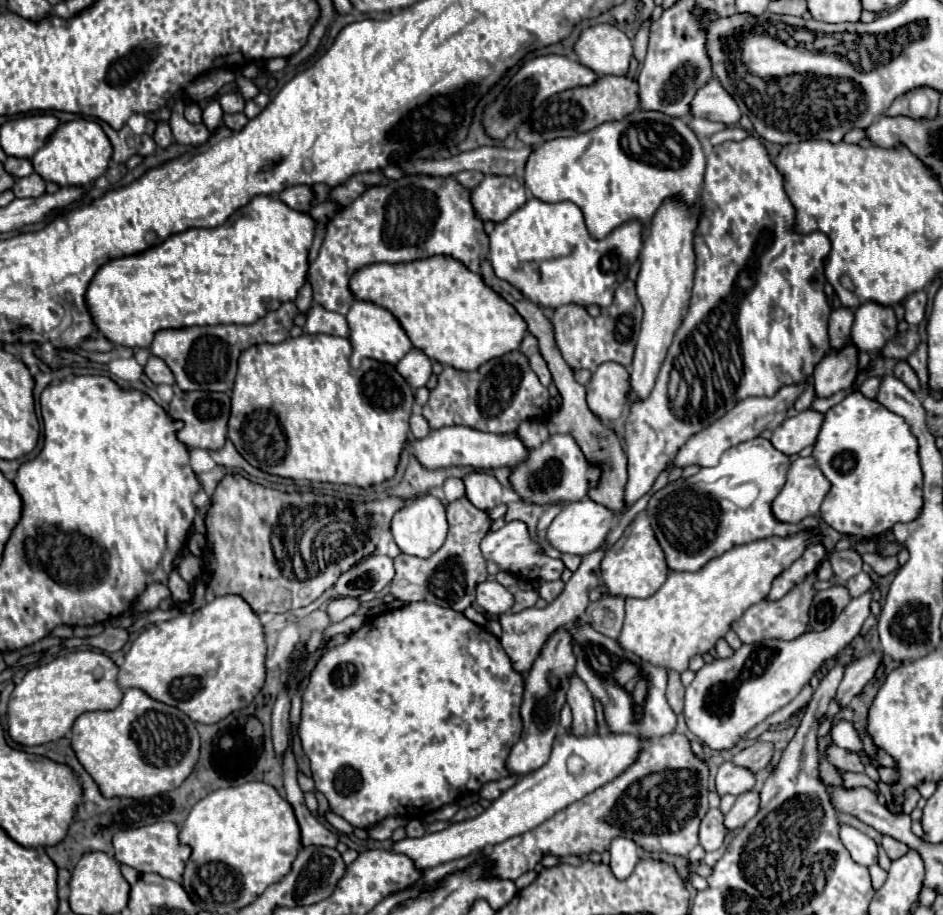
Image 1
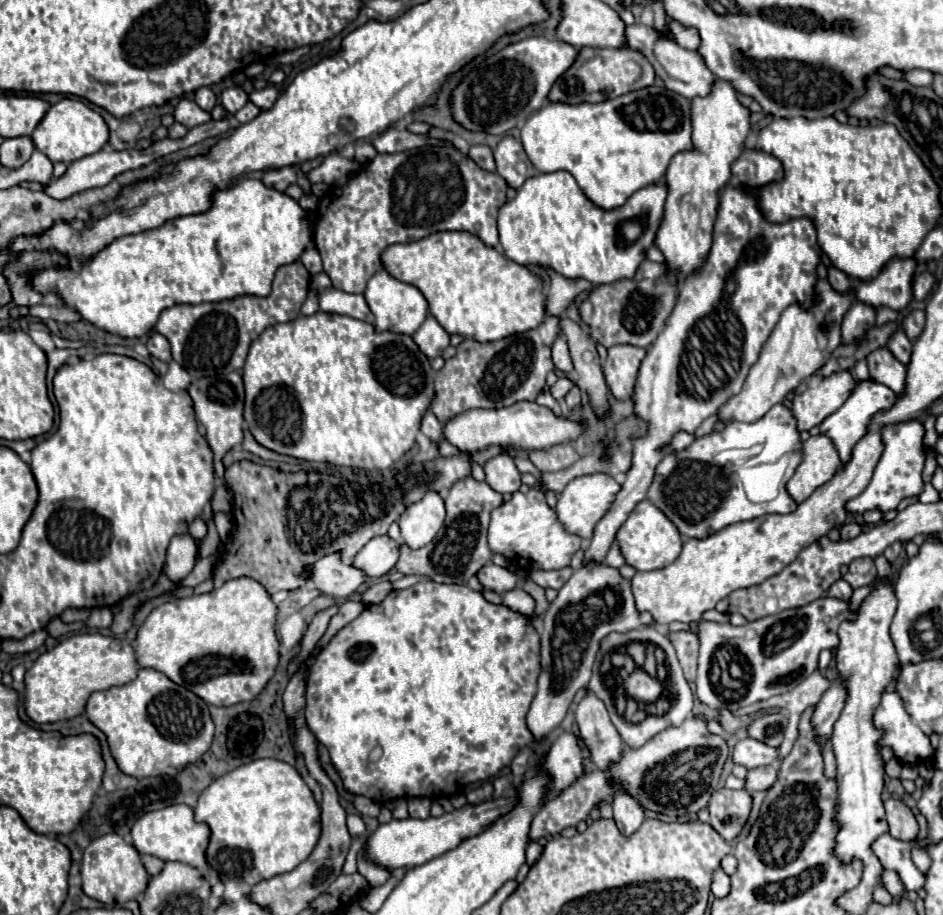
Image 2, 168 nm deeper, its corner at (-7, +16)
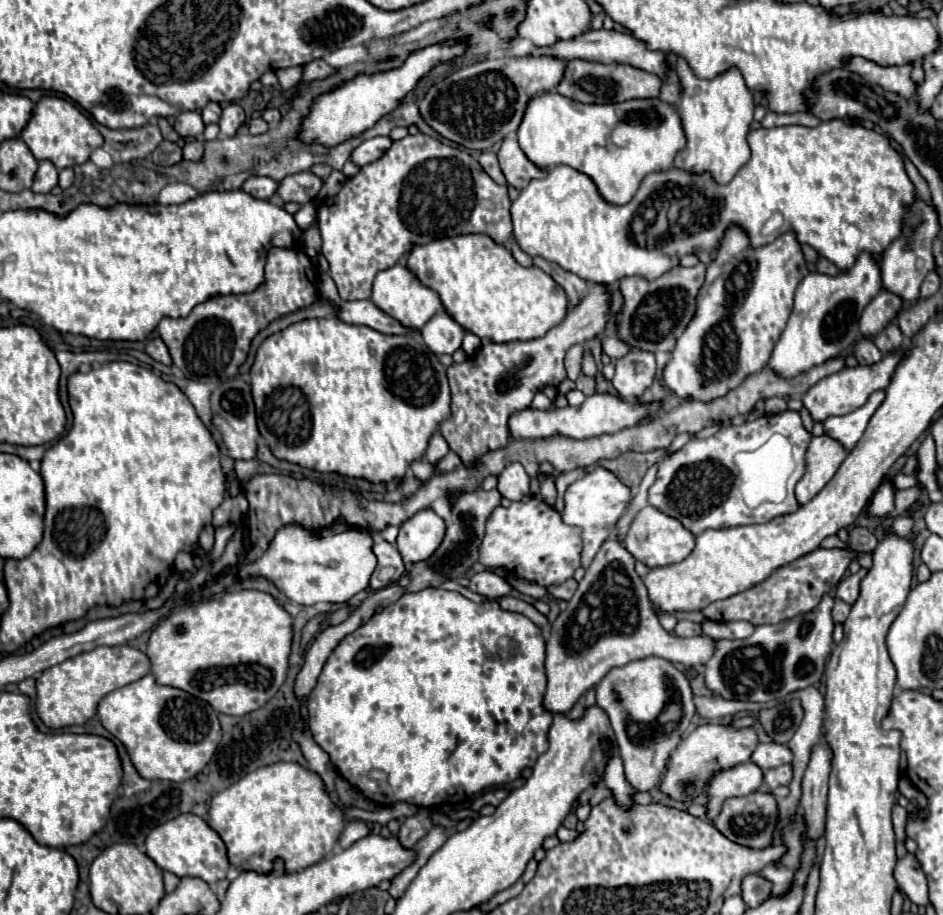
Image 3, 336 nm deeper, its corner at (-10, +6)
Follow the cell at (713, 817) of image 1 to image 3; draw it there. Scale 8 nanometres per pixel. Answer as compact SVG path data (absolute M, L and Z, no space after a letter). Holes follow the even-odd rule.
M757 790L741 798L727 798L713 824L731 842L759 850L759 848L769 846L775 822L777 822L777 800L769 792Z

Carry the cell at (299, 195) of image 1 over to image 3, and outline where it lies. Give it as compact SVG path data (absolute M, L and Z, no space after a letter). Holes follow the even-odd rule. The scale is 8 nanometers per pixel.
M249 178L241 190L249 192L251 196L255 198L261 198L261 200L269 200L279 188L279 182L275 182L273 178Z

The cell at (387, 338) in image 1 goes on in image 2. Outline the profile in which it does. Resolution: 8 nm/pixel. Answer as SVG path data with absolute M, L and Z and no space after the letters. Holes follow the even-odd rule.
M384 268L378 270L368 280L368 286L364 290L364 298L366 298L370 310L372 310L374 318L376 318L374 326L376 326L378 332L390 330L390 332L398 332L398 334L414 334L428 316L428 302L426 302L424 294L416 286L396 280Z

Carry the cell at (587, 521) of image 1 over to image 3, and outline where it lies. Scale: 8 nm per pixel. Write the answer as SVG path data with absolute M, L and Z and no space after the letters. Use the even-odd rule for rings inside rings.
M595 468L591 474L585 474L583 478L575 480L567 492L565 492L565 510L561 514L563 522L569 526L581 528L581 538L583 538L583 552L581 552L581 566L587 568L601 548L601 544L607 540L611 530L615 528L617 520L625 512L625 508L631 502L631 490L621 484L615 474L611 474L605 468Z

